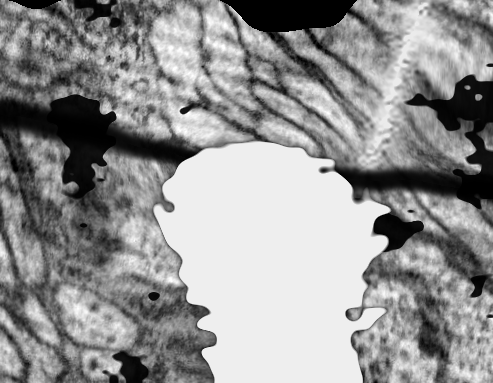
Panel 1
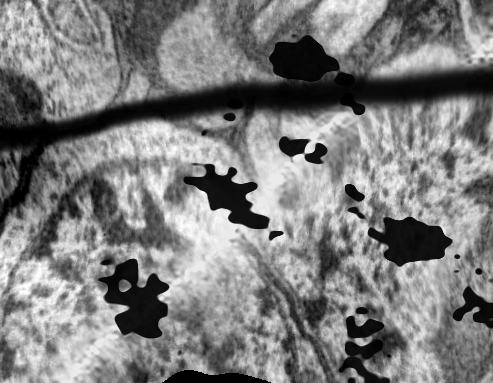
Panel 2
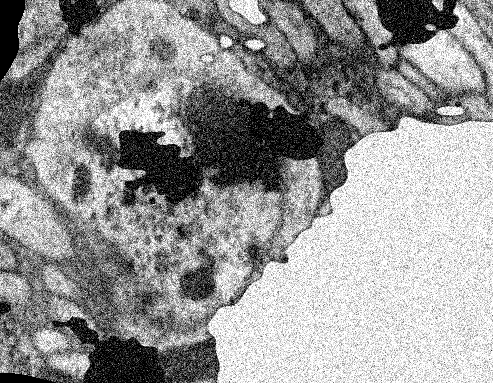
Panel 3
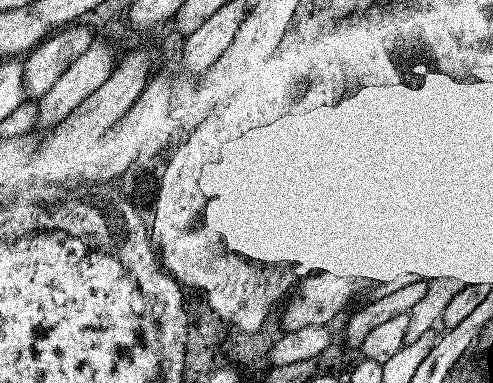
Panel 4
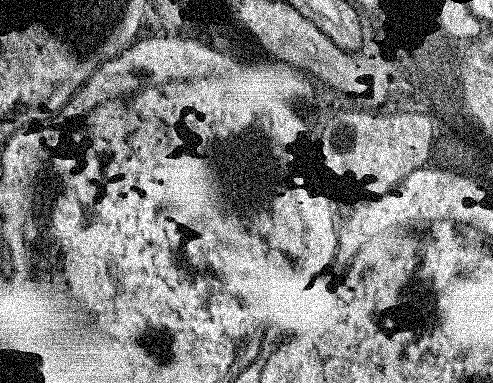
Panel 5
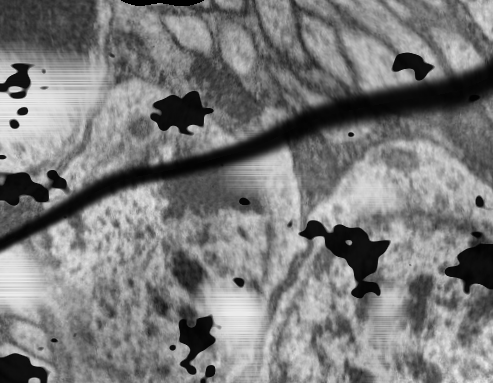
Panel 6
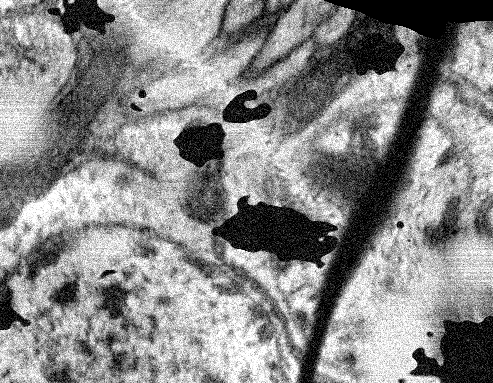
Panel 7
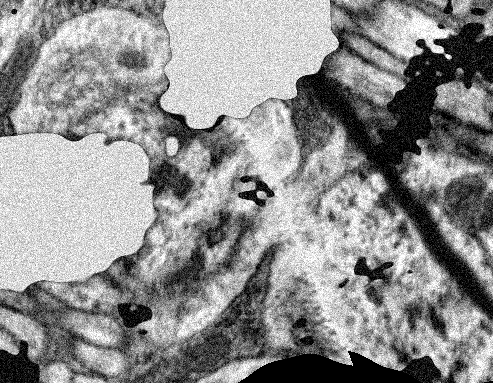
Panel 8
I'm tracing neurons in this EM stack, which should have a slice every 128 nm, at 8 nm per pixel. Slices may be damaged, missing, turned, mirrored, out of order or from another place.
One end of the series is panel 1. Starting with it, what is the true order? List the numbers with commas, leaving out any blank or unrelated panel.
1, 4, 8, 3, 6, 7, 5, 2

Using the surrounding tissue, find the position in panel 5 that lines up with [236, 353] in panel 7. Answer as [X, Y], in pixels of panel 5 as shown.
[309, 368]

